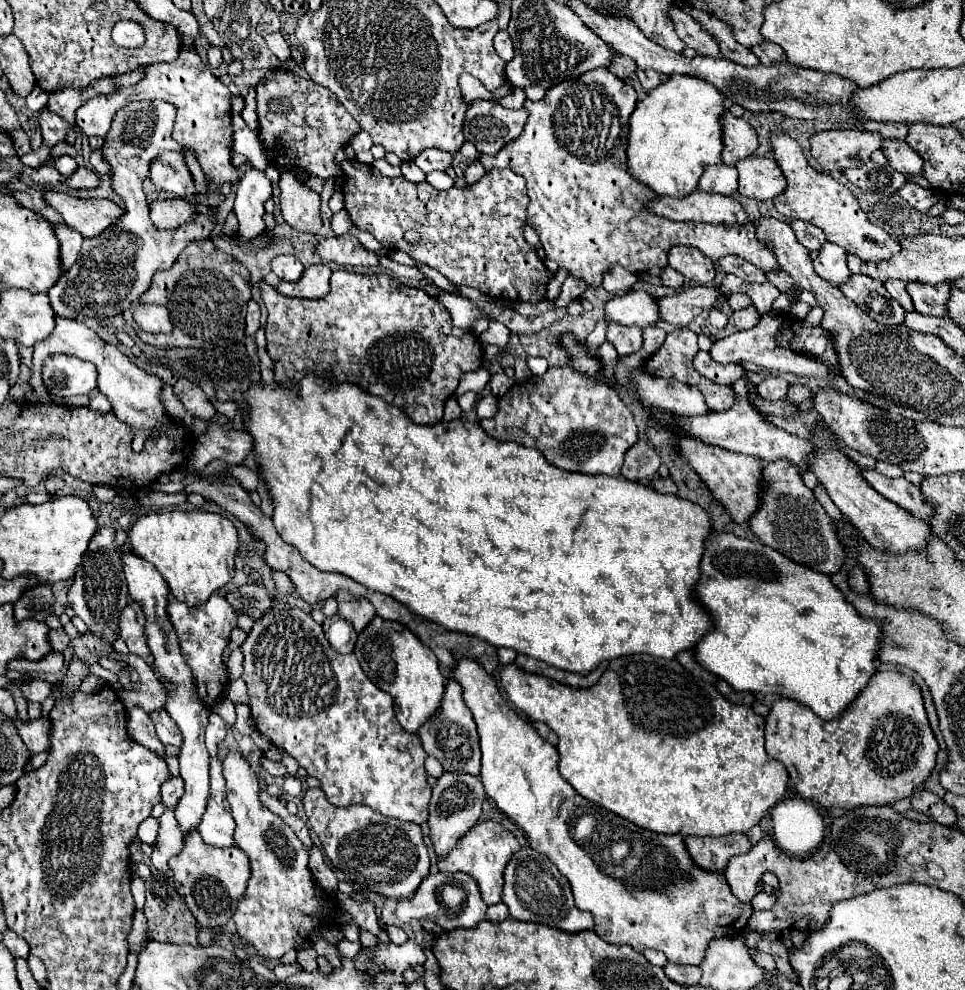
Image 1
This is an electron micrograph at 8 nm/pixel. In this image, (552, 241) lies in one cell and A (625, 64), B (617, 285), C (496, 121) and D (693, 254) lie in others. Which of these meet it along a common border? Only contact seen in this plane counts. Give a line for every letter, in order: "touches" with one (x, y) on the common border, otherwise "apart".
A: touches (615, 75)
B: touches (616, 266)
C: touches (512, 140)
D: touches (691, 246)

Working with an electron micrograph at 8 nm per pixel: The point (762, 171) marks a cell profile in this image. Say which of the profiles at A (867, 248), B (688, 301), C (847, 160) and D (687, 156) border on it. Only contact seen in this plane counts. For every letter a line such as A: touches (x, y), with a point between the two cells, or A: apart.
A: touches (781, 174)
B: apart
C: apart
D: apart

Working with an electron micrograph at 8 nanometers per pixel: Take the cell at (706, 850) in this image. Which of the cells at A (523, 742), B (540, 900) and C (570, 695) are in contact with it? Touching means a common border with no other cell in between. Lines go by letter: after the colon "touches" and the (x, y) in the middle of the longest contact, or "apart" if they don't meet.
A: touches (696, 864)
B: apart
C: touches (715, 835)

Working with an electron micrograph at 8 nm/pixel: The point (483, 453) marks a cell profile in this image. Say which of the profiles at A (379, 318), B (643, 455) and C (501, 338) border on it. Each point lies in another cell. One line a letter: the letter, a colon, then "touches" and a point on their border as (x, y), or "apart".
A: touches (363, 390)
B: touches (633, 480)
C: apart

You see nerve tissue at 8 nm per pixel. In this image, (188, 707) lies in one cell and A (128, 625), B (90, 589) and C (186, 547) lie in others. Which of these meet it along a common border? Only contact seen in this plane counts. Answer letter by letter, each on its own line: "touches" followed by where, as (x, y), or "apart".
A: touches (143, 631)
B: touches (124, 573)
C: touches (155, 568)

